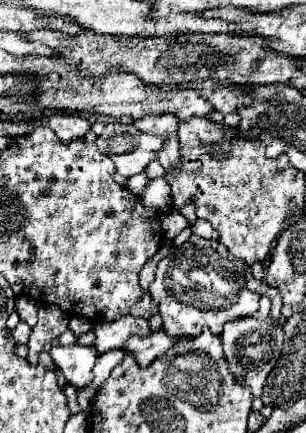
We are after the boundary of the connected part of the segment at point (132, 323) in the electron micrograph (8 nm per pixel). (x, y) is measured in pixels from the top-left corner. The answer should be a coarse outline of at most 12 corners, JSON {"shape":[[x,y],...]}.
{"shape":[[120,318],[94,326],[94,348],[104,354],[128,342],[150,334],[144,318]]}

